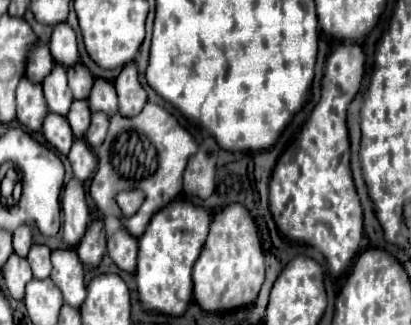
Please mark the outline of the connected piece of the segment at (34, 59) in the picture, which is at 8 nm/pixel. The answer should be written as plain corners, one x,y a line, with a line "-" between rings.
39,43
31,51
31,57
27,61
27,79
33,83
43,83
43,79
51,73
51,69
53,69
53,61
49,47
45,43

